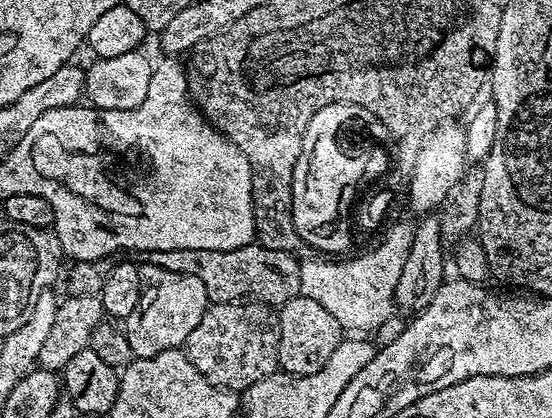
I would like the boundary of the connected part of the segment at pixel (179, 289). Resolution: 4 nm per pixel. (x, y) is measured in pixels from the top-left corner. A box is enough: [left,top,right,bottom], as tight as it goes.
[123,262,208,358]

